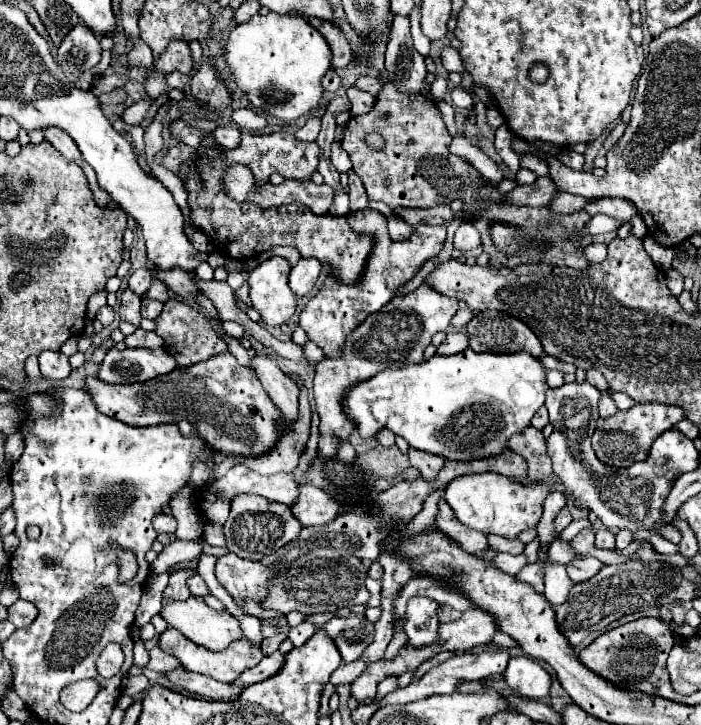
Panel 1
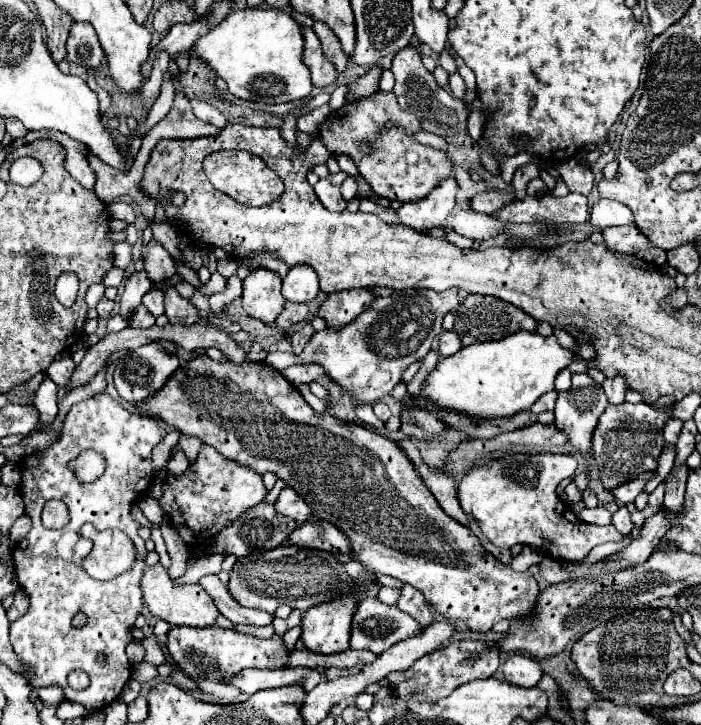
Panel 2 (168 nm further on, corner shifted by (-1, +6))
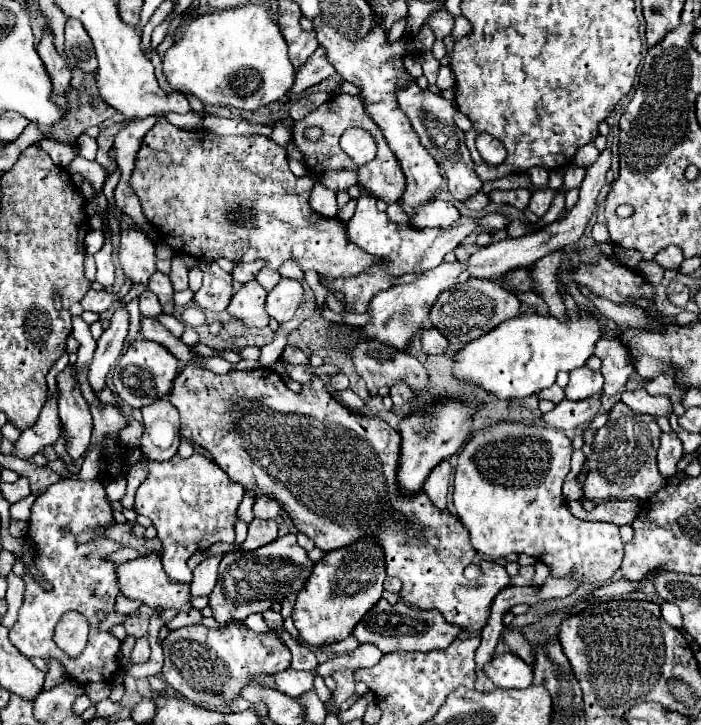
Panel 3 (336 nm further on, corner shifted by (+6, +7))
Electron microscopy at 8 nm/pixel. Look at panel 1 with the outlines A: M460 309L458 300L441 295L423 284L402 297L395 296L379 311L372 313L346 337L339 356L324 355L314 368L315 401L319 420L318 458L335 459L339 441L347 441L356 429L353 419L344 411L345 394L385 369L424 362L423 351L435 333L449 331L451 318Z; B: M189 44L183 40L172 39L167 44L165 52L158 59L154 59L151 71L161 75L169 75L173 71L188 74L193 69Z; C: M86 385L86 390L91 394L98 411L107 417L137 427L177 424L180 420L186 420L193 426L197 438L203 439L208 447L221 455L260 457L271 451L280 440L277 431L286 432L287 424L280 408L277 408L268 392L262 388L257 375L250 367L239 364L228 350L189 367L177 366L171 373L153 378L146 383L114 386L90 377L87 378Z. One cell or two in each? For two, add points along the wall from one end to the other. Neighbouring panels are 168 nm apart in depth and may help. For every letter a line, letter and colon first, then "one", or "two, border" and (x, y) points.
A: one
B: one
C: one

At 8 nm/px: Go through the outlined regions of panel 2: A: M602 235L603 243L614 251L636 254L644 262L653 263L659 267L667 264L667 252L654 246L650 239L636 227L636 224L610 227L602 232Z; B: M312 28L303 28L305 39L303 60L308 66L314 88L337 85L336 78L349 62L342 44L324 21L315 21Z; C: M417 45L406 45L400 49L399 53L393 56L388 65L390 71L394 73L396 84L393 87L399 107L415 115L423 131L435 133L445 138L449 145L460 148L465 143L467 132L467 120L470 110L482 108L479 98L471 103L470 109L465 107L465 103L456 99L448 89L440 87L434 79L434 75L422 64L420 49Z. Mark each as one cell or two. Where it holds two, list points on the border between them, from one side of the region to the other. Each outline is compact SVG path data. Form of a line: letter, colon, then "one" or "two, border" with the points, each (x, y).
A: one
B: two, border (312, 28), (320, 41), (323, 54), (338, 73)
C: one

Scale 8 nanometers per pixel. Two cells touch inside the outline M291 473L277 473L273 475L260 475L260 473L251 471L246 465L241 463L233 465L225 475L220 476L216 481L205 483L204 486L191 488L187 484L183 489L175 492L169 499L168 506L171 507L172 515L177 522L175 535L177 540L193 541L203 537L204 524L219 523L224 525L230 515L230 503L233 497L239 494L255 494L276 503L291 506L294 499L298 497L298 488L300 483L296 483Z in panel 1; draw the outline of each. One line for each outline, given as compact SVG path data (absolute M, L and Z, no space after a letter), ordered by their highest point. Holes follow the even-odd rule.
M241 463L233 465L225 475L220 476L216 481L205 483L204 486L194 488L194 498L201 518L208 523L219 523L224 525L230 515L230 503L233 497L239 494L255 494L276 503L291 506L294 499L298 497L298 488L300 483L296 483L291 473L277 473L273 475L260 475L260 473L251 471L246 465Z
M187 484L169 499L168 506L171 507L172 515L177 522L175 530L177 540L193 541L204 535L205 521L201 518L196 507L193 492L194 488Z

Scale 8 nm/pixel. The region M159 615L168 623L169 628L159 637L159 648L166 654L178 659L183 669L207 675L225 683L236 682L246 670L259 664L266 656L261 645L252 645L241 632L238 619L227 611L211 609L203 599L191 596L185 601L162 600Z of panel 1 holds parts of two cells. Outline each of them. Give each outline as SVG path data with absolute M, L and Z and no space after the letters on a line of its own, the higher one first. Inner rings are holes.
M191 596L185 601L169 601L163 598L162 602L163 607L161 607L159 615L168 623L169 627L178 629L182 635L197 645L208 647L211 651L221 651L229 647L233 640L244 638L239 620L235 619L226 608L220 611L211 609L203 599L197 596Z
M169 627L160 635L158 641L159 648L166 654L178 659L178 663L180 663L180 666L183 666L183 669L192 673L213 677L213 679L225 683L236 682L236 679L242 676L246 670L255 667L266 656L260 644L252 645L251 641L245 637L233 640L225 650L211 651L208 647L202 647L202 645L193 643L185 635L182 635L178 629Z

